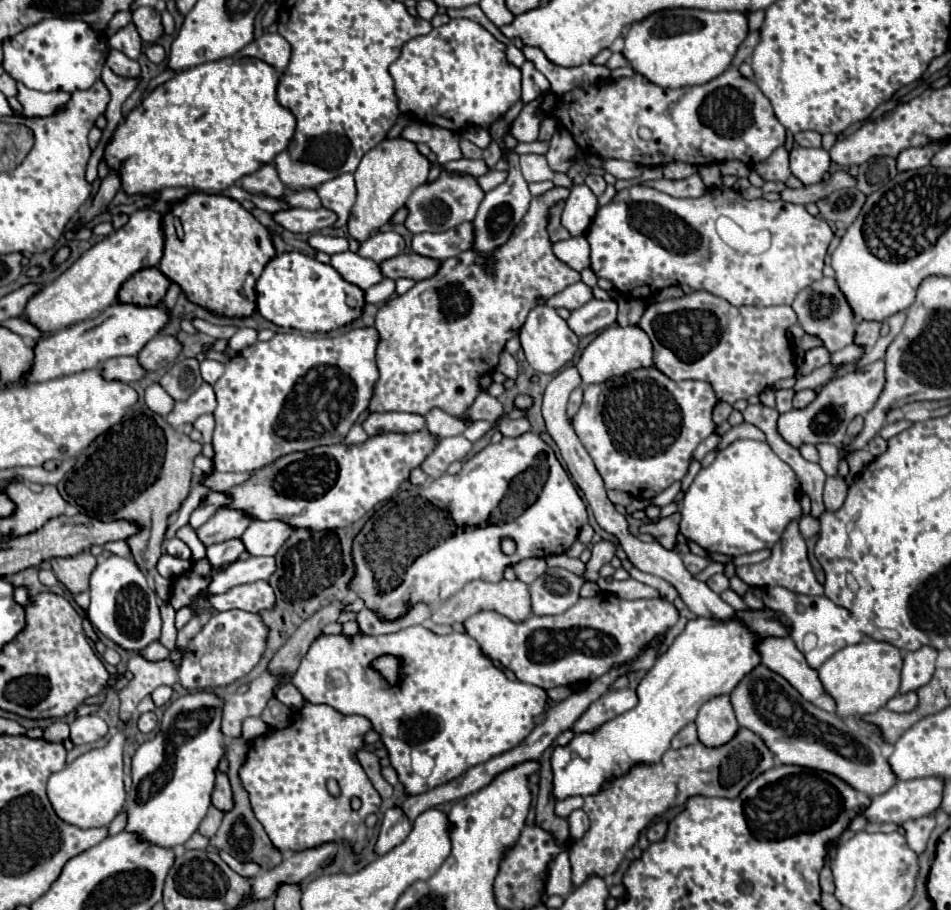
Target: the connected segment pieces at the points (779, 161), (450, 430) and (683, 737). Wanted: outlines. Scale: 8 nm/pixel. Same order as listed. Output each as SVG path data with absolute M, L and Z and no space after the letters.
M778 147L768 161L754 165L754 171L760 173L760 177L764 181L786 181L792 173L790 173L790 161L788 161L788 149L786 147Z
M432 409L432 413L428 413L426 417L426 429L430 431L430 435L434 435L438 441L444 437L452 437L452 435L462 435L462 431L466 429L464 419L456 419L440 409Z
M688 723L686 727L682 727L676 737L672 739L672 747L678 749L678 747L684 747L684 745L692 745L698 741L698 735L696 735L696 725L694 723Z

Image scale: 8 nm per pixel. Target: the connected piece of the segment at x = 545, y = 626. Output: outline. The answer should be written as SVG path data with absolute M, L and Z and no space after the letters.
M600 593L590 599L578 599L576 605L572 605L566 613L562 615L532 615L526 621L510 621L508 617L496 613L496 611L478 611L476 615L468 617L464 621L466 633L480 643L480 647L496 661L500 661L506 669L510 669L518 681L538 685L542 689L552 689L552 687L562 687L562 685L572 685L578 681L594 681L600 675L604 675L608 669L620 663L634 661L642 647L654 639L658 633L666 633L668 629L674 627L678 621L678 611L672 603L666 599L636 599L636 601L626 601L618 599L612 593Z

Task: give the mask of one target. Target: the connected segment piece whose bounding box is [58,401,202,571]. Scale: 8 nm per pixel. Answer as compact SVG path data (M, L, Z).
M138 401L122 419L120 425L112 427L108 433L100 435L88 449L84 455L80 455L76 459L74 469L70 471L70 475L66 475L62 479L60 493L62 497L74 505L80 513L86 513L88 517L100 519L100 521L130 521L134 525L138 525L138 533L134 533L132 537L126 539L130 553L136 561L136 565L142 571L152 571L158 563L158 559L162 557L162 541L166 537L166 529L168 529L168 519L170 515L174 515L182 501L188 497L190 493L190 483L192 483L192 473L194 473L194 459L196 455L202 451L202 445L196 441L190 441L188 435L172 429L164 417L152 413L144 401Z

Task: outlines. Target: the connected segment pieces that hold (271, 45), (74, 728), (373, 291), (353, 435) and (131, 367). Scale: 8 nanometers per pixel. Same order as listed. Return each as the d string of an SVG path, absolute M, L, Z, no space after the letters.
M264 33L260 39L254 39L248 43L240 55L244 57L256 57L268 65L272 65L278 71L284 71L290 61L290 45L280 37L278 33Z
M86 715L76 719L70 725L70 741L74 745L82 745L82 743L94 743L98 739L102 739L108 733L108 725L104 719L100 719L98 715Z
M382 279L374 287L366 289L366 301L368 303L384 303L394 295L394 281L392 279Z
M356 423L356 425L350 429L350 433L344 437L344 443L346 443L346 445L360 445L360 443L364 443L366 439L368 439L368 435L364 433L362 425Z
M114 357L102 363L104 379L118 379L124 383L140 381L146 377L146 369L138 363L136 357Z

